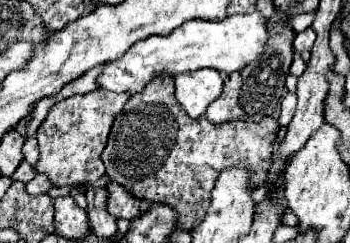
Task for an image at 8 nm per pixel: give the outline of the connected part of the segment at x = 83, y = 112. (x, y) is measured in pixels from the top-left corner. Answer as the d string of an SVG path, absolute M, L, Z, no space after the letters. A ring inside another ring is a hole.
M92 91L86 95L74 95L70 99L60 101L54 109L50 109L48 117L42 121L42 125L36 131L36 139L40 145L40 157L38 163L34 165L36 173L44 173L54 187L74 187L74 185L82 185L82 183L94 183L104 175L104 163L100 161L100 153L106 147L106 139L112 127L114 117L122 111L124 103L130 99L130 95L114 95L112 91Z

